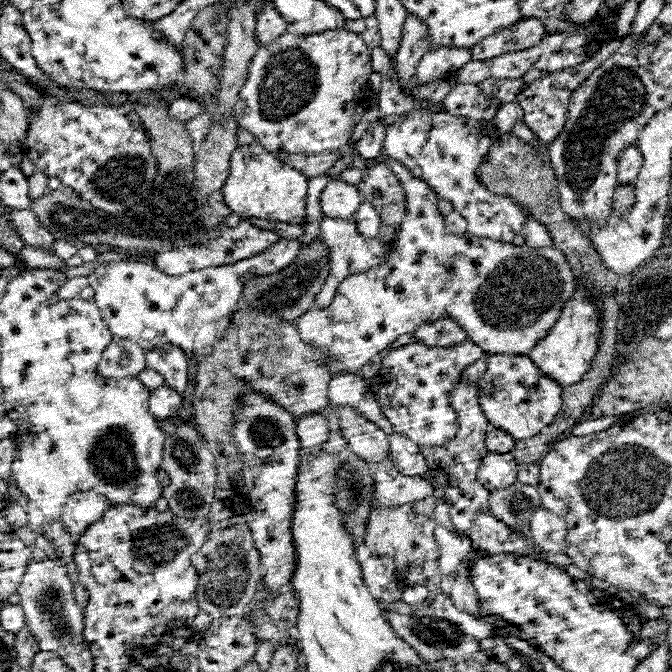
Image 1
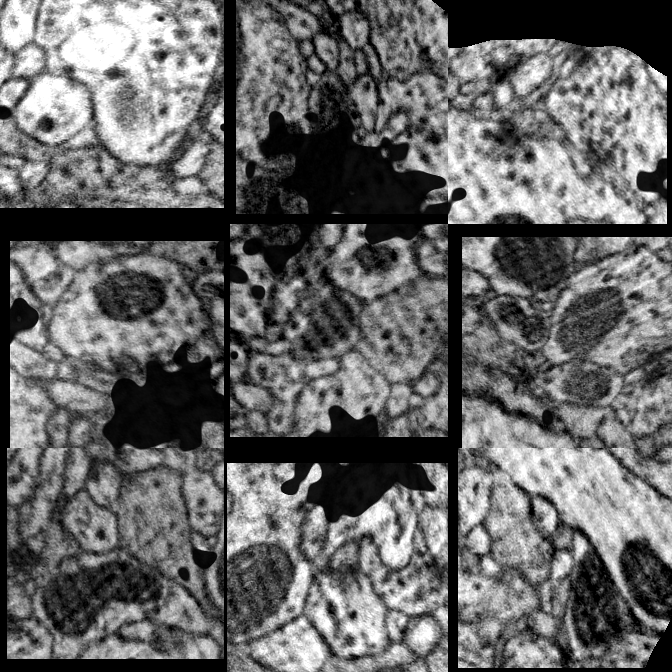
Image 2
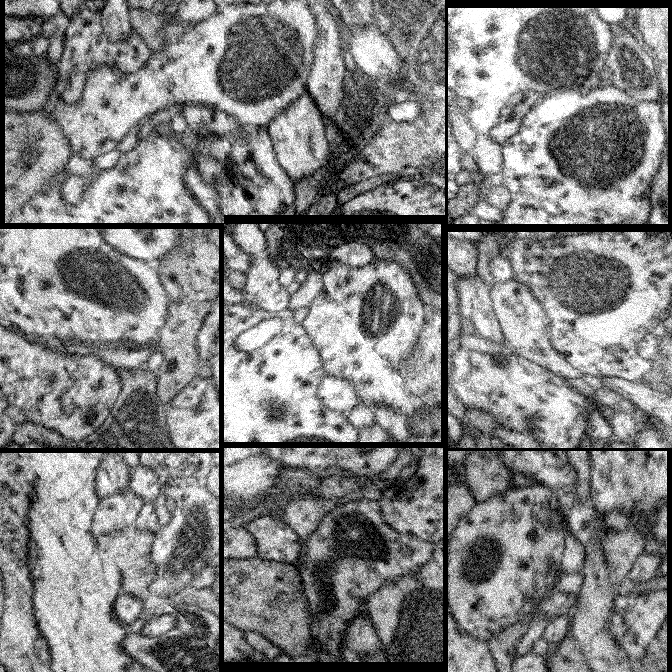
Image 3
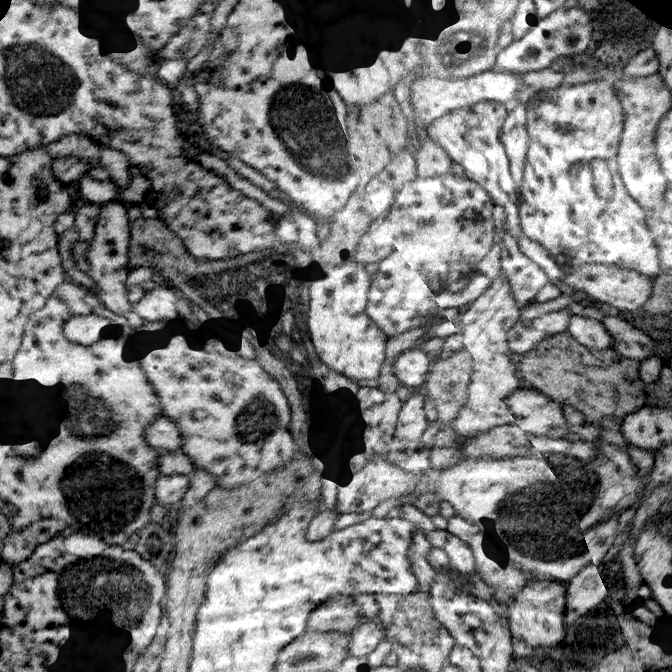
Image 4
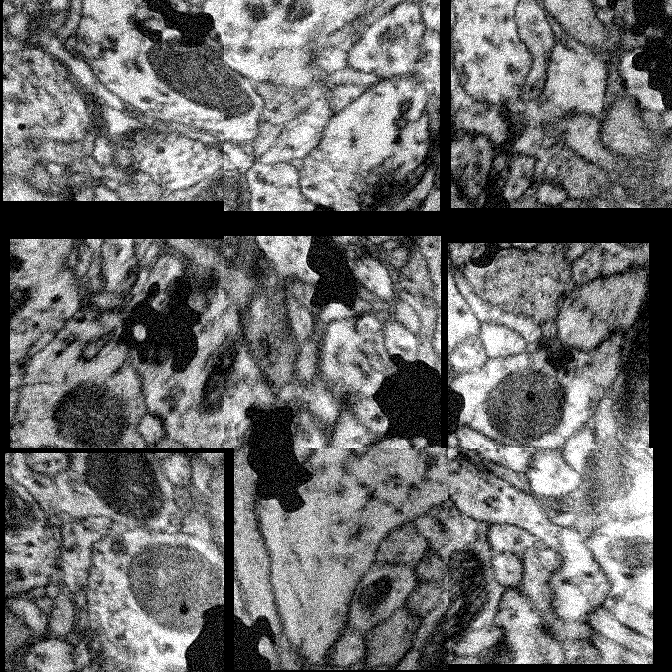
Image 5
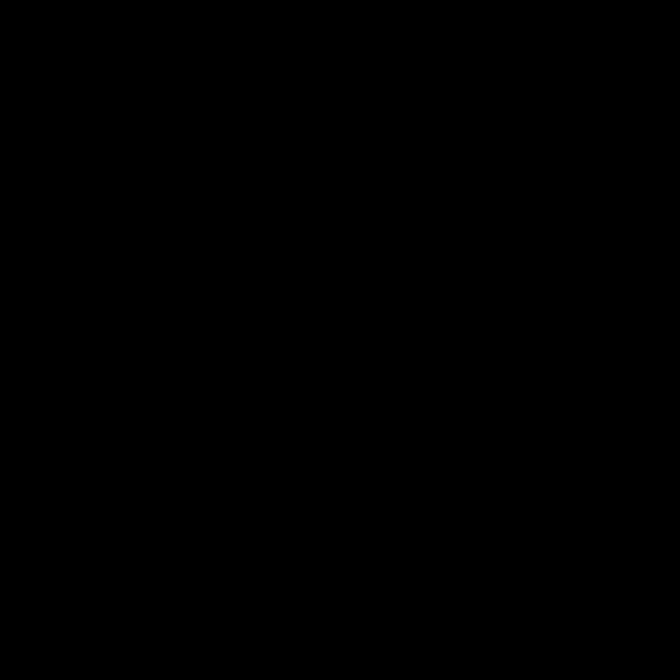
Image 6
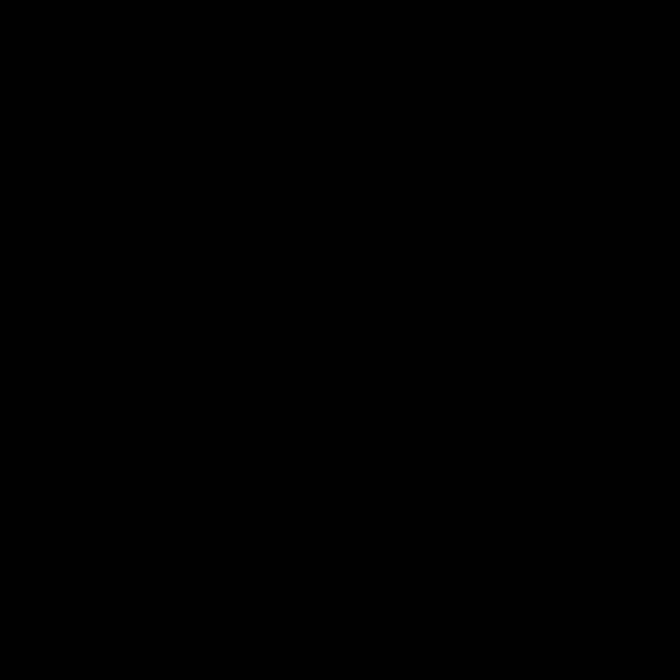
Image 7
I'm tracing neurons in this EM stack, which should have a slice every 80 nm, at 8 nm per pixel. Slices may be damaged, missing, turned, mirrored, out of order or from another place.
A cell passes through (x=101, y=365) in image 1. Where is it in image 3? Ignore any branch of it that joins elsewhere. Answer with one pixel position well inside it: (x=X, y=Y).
(x=342, y=396)

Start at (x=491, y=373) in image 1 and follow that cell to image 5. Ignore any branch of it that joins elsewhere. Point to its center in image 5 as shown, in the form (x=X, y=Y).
(x=490, y=499)

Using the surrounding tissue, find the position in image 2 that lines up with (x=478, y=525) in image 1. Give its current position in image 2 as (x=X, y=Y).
(x=479, y=610)

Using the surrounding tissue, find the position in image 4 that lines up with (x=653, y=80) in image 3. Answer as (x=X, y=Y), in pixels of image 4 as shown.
(x=167, y=563)

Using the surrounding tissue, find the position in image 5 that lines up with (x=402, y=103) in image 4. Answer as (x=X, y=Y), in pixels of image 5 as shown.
(x=310, y=53)

